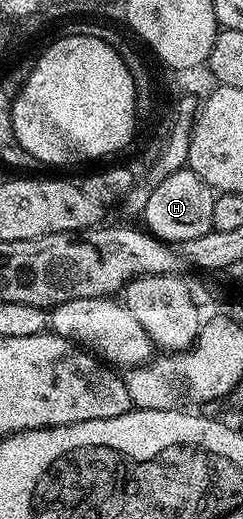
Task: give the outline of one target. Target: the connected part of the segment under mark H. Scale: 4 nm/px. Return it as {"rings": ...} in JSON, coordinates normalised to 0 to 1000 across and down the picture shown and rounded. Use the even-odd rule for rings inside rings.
{"rings":[[[782,322],[745,324],[642,351],[638,366],[601,374],[580,412],[580,426],[593,426],[584,432],[634,455],[658,464],[716,468],[811,461],[868,447],[889,374],[864,356],[848,356]]]}

